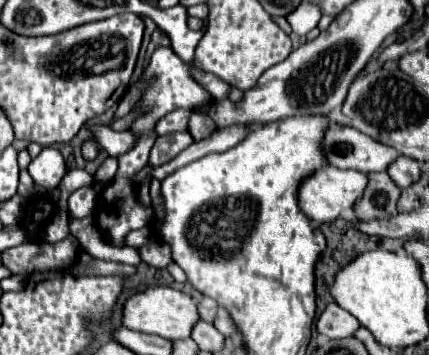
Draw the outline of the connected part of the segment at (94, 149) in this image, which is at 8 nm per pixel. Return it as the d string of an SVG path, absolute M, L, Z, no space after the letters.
M96 138L88 140L86 144L82 144L82 156L84 156L84 160L94 160L98 154L100 154L100 144L98 144Z

